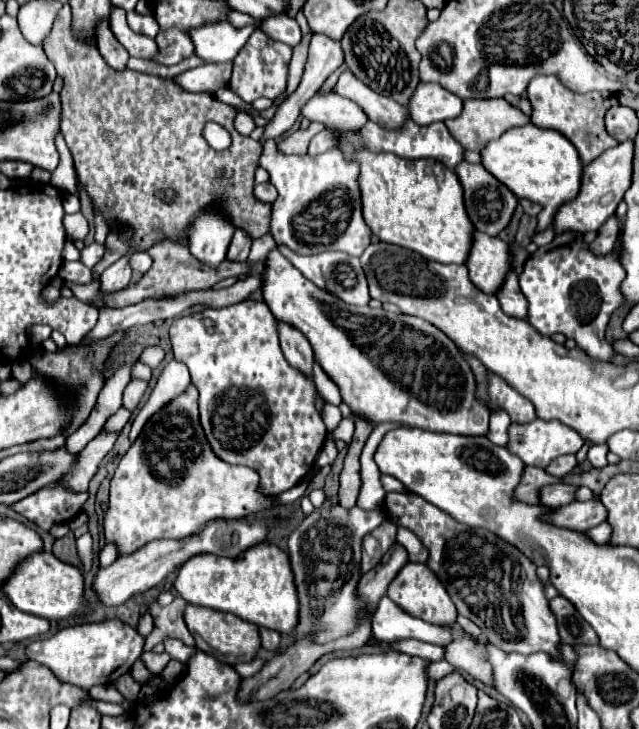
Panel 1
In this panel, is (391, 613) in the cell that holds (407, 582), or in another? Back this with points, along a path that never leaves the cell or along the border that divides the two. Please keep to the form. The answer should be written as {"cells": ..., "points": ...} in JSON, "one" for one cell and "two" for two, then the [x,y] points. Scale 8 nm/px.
{"cells":"two","points":[[387,596],[398,607],[412,615],[412,617],[417,617],[432,625],[450,627]]}

